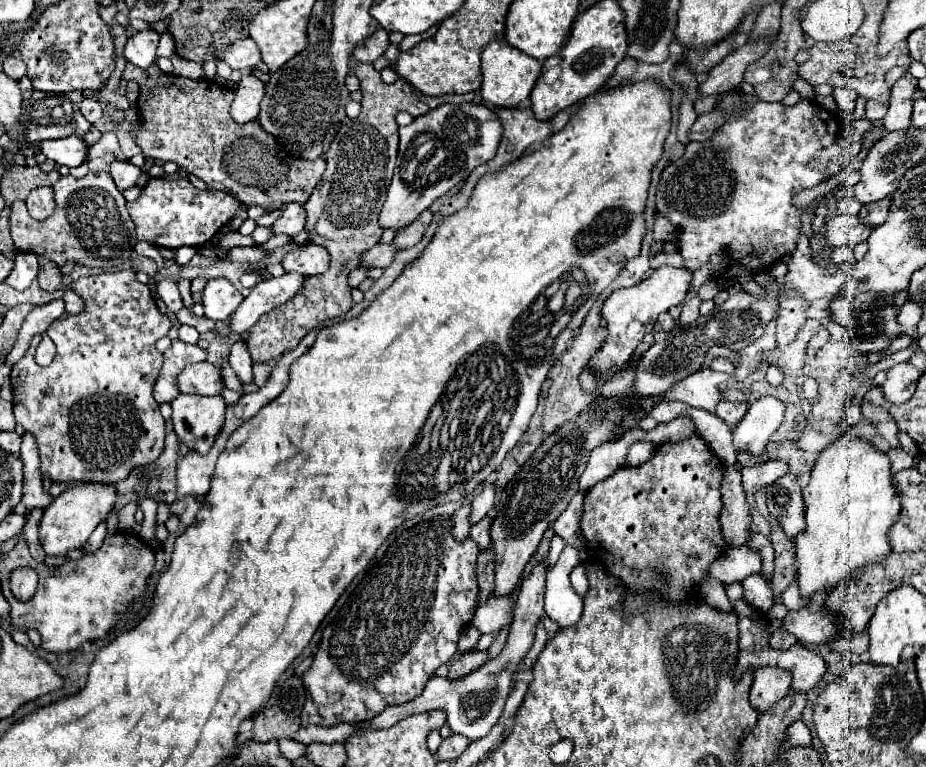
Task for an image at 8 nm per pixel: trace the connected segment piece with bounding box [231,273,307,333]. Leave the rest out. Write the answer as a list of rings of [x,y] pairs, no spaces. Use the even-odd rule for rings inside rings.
[[[283,273],[281,277],[265,279],[257,283],[251,293],[243,299],[243,303],[237,307],[233,319],[231,319],[231,331],[233,333],[245,333],[255,321],[269,313],[271,309],[287,303],[299,289],[303,287],[303,281],[307,277],[301,273]]]

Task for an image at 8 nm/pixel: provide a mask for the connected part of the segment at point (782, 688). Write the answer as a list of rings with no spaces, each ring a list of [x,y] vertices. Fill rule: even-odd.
[[[761,667],[755,671],[755,681],[751,687],[751,705],[763,713],[767,707],[777,703],[789,693],[791,673],[779,667]]]

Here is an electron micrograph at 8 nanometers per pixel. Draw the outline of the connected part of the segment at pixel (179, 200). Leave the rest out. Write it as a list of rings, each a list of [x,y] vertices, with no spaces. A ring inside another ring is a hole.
[[[149,179],[137,201],[127,203],[131,221],[137,225],[137,239],[157,247],[177,249],[183,245],[201,247],[227,225],[237,209],[247,209],[235,197],[221,191],[199,191],[187,179]]]

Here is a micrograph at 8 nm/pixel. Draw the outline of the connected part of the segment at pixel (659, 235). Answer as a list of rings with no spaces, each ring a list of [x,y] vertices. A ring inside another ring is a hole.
[[[657,215],[655,227],[653,227],[653,237],[655,237],[655,241],[669,241],[669,239],[673,239],[675,235],[677,235],[675,225],[673,225],[667,217]]]

